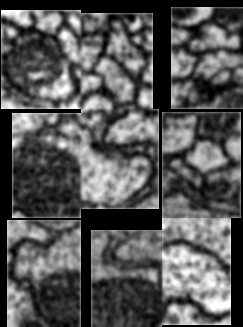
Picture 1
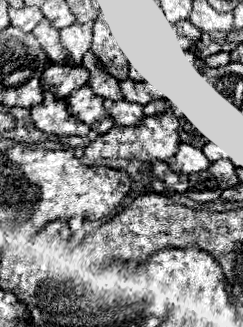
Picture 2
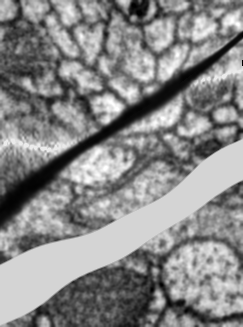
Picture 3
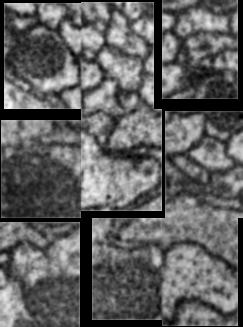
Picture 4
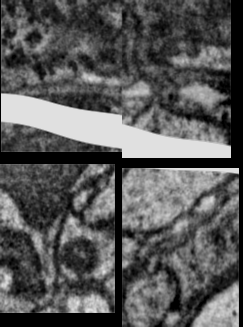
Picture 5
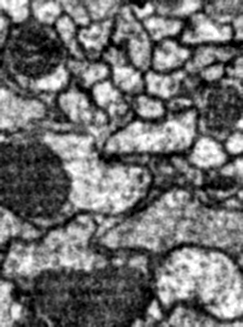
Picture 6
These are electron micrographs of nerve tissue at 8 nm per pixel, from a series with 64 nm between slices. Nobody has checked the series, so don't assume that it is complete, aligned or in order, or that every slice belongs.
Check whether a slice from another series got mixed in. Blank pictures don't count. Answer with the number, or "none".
5

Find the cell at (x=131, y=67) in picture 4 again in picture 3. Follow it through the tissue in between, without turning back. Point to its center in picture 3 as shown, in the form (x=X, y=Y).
(x=131, y=93)

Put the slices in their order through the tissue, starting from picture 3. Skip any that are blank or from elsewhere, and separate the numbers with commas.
3, 2, 6, 1, 4

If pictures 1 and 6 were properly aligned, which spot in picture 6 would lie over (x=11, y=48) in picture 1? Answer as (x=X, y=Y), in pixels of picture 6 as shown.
(x=10, y=38)

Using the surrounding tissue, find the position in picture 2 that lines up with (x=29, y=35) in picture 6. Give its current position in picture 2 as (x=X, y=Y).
(x=8, y=42)

